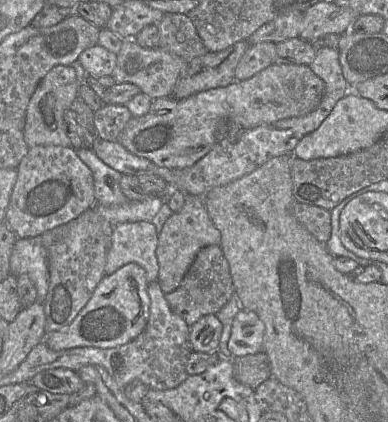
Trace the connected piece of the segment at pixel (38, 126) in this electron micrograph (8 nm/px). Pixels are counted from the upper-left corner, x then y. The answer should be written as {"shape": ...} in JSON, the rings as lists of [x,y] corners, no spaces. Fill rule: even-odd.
{"shape":[[[57,65],[42,78],[26,109],[24,139],[29,148],[38,145],[72,146],[65,133],[63,115],[78,97],[80,84],[72,65]]]}

